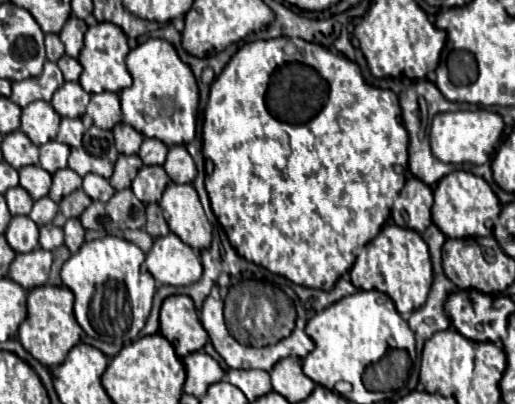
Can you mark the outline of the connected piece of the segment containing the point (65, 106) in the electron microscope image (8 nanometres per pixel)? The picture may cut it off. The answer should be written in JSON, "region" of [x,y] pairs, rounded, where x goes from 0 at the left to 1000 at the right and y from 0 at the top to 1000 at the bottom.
{"region":[[[124,203],[101,238],[101,262],[117,287],[163,287],[175,233],[155,203]]]}

